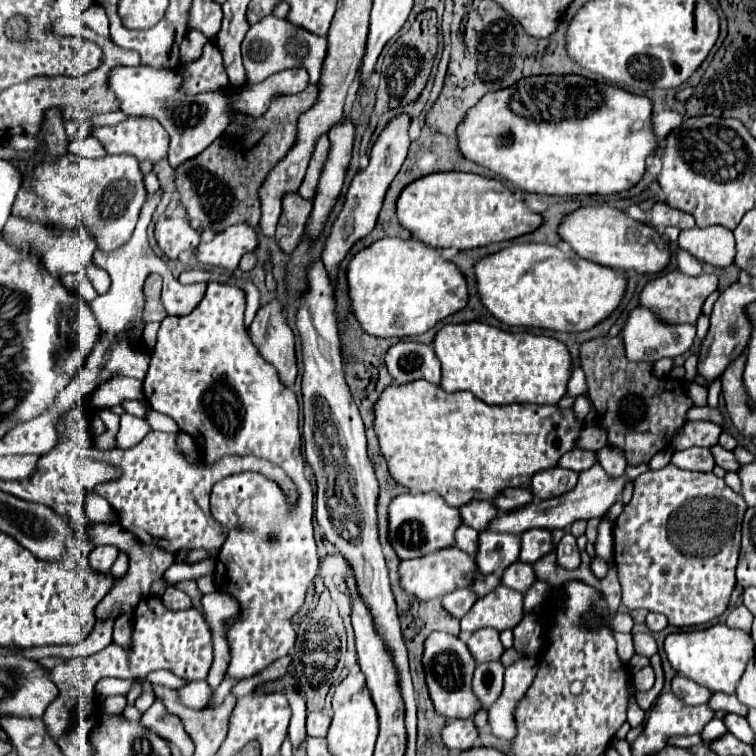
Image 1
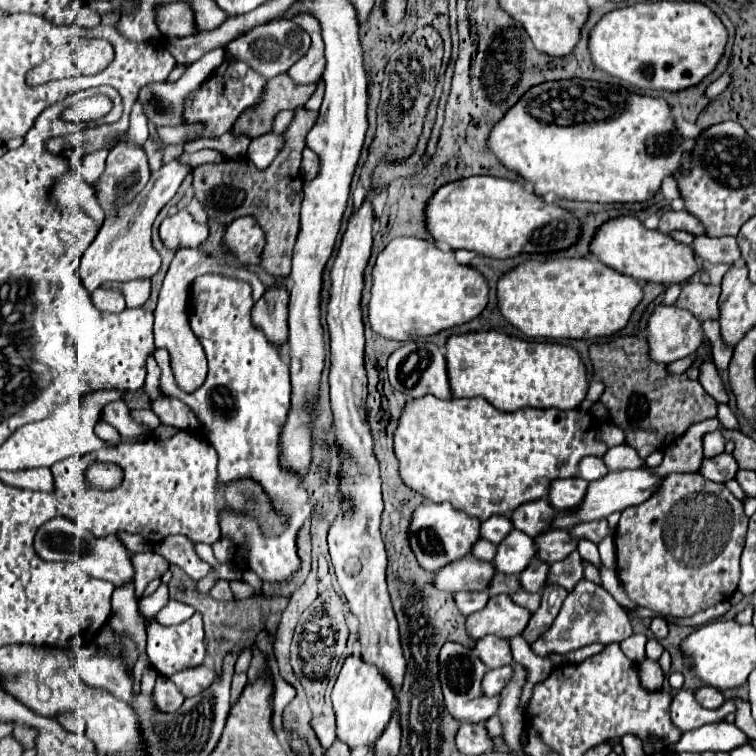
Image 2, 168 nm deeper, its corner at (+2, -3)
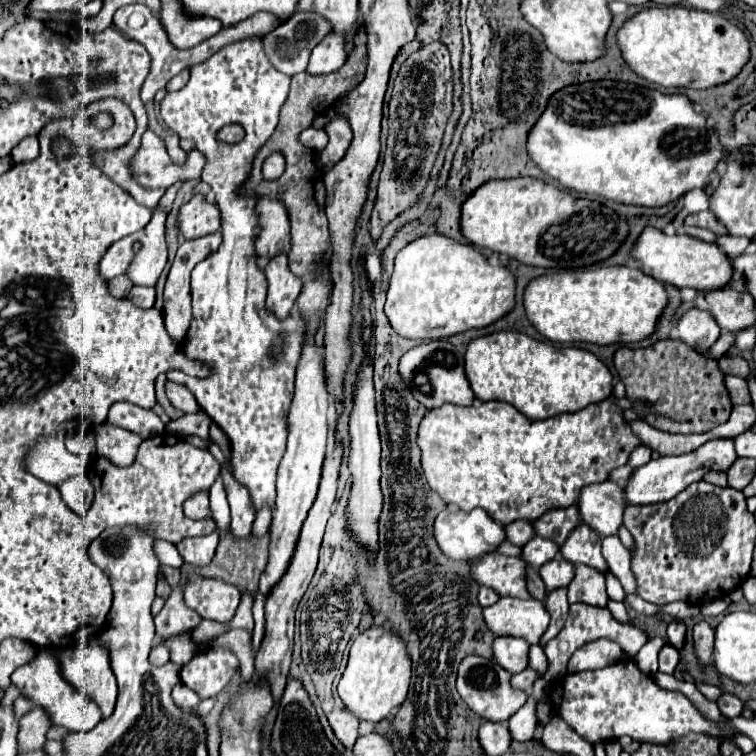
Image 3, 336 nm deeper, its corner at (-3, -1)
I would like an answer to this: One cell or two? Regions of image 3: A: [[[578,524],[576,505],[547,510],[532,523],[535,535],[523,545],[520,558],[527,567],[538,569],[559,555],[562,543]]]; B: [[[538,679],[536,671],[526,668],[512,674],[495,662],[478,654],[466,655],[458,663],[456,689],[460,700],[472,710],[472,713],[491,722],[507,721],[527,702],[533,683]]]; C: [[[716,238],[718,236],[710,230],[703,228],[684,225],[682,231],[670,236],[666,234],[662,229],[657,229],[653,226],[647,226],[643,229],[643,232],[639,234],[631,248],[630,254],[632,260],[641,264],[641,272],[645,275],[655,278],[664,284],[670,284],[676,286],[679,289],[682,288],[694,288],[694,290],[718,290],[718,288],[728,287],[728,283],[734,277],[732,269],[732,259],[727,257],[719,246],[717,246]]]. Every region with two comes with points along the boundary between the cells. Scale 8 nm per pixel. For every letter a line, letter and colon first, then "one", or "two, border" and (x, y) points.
A: two, border (535, 535), (550, 539), (559, 547)
B: two, border (511, 675), (508, 679), (509, 684), (513, 688), (523, 690), (528, 694)
C: two, border (681, 231), (703, 241), (715, 243)

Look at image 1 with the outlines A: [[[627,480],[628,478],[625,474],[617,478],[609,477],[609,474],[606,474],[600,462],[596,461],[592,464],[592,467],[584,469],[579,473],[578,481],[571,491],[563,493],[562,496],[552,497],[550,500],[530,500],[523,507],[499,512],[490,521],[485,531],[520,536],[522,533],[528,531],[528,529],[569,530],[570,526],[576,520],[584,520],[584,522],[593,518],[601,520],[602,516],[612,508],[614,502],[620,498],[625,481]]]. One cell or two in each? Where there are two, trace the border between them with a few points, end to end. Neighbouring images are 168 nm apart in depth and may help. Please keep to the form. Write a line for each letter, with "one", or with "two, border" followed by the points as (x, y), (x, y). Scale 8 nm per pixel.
A: one

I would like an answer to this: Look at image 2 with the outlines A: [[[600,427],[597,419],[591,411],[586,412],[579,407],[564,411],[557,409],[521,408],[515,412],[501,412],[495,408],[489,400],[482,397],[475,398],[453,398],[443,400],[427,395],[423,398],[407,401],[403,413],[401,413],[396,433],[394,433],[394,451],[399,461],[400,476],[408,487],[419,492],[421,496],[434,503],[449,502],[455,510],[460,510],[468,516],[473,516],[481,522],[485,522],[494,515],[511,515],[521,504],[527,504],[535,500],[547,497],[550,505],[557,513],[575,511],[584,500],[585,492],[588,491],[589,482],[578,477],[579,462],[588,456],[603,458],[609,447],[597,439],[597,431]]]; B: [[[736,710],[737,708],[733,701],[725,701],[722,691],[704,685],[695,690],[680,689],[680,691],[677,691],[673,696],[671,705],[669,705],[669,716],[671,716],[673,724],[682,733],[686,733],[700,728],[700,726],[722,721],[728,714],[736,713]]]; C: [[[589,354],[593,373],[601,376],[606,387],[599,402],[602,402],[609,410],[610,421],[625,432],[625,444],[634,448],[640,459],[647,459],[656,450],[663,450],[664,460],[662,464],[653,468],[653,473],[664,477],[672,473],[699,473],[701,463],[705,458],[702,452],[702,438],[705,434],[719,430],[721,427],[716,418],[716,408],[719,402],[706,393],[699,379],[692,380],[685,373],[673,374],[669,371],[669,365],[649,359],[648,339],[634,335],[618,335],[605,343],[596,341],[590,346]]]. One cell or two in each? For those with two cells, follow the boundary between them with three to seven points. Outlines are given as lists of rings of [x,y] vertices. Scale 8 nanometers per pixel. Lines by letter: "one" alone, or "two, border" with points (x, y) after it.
A: two, border (577, 477), (555, 479), (548, 486), (547, 497)
B: two, border (695, 690), (695, 699), (708, 709), (715, 709), (722, 703), (725, 703)
C: two, border (715, 417), (709, 417), (693, 424), (663, 450)

